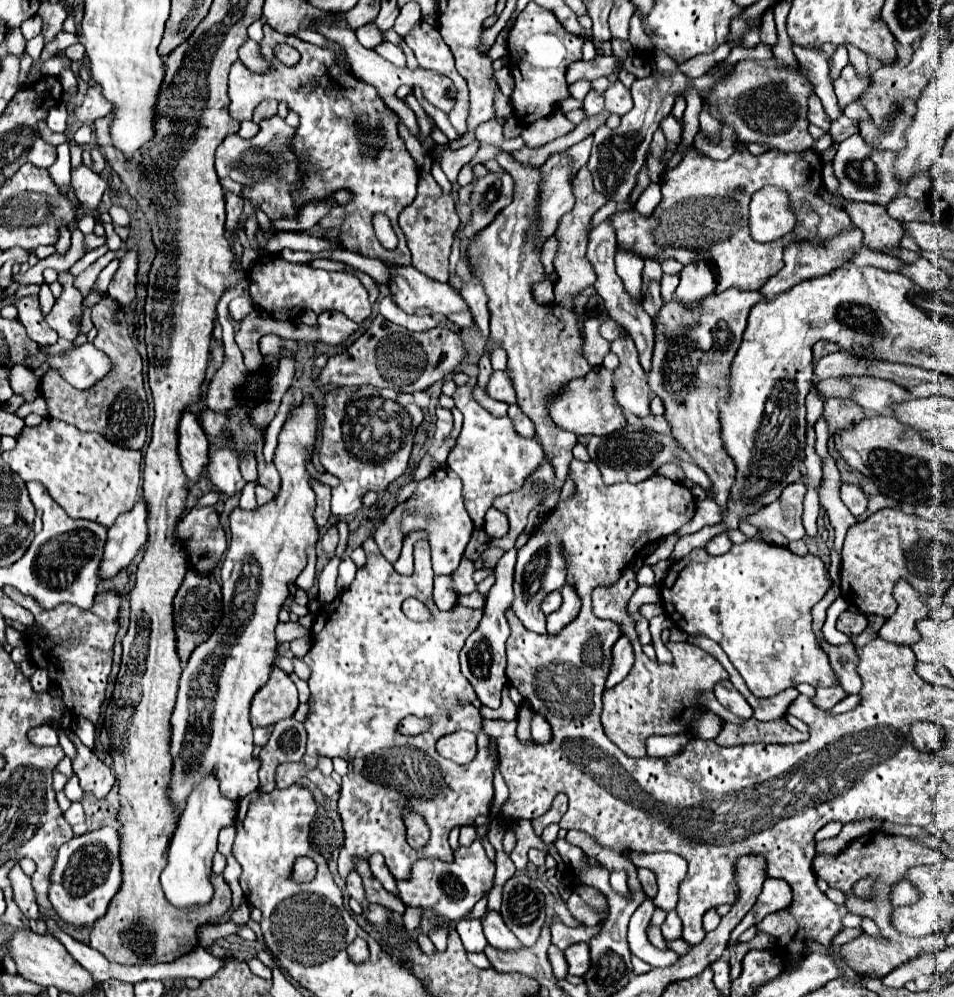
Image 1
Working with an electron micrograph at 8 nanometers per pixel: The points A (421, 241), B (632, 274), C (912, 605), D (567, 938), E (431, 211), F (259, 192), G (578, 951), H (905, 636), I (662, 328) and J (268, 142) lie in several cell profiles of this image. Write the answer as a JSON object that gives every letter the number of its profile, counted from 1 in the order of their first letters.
{"A":1,"B":2,"C":3,"D":4,"E":1,"F":5,"G":6,"H":3,"I":7,"J":5}

